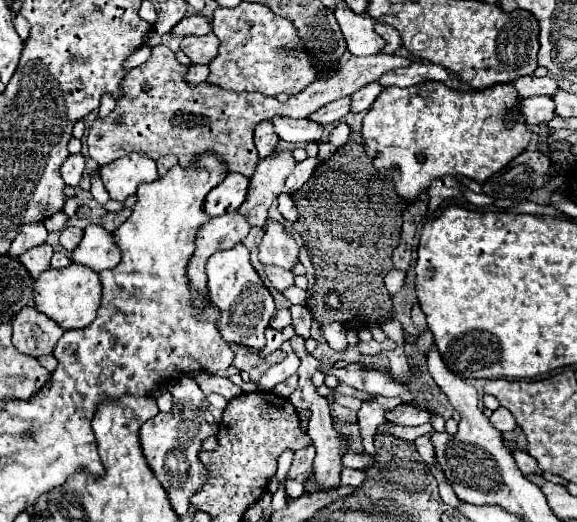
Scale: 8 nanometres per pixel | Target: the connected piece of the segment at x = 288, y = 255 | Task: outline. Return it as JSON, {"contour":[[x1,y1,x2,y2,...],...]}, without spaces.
{"contour":[[268,223,258,247,258,259,264,265,292,269,298,263,298,245,280,223]]}

